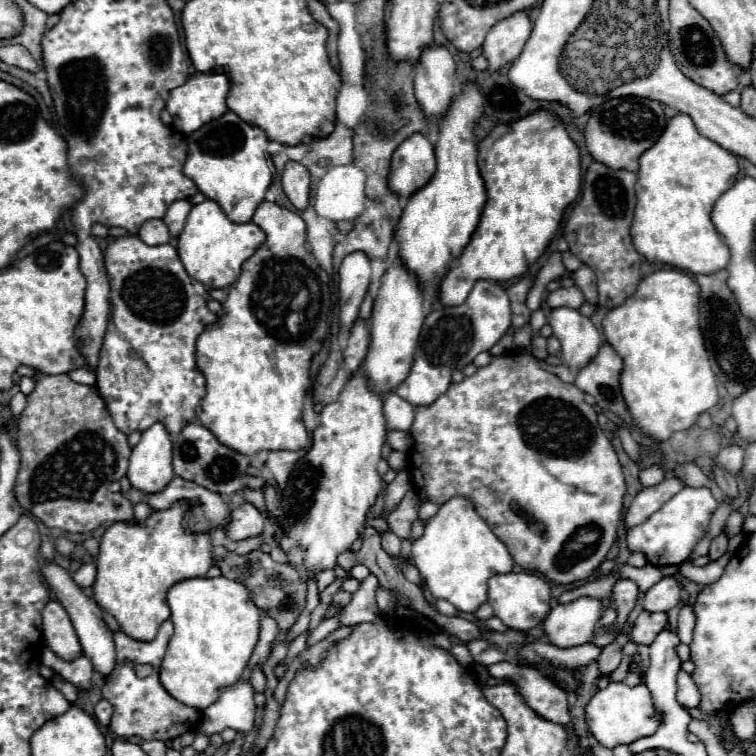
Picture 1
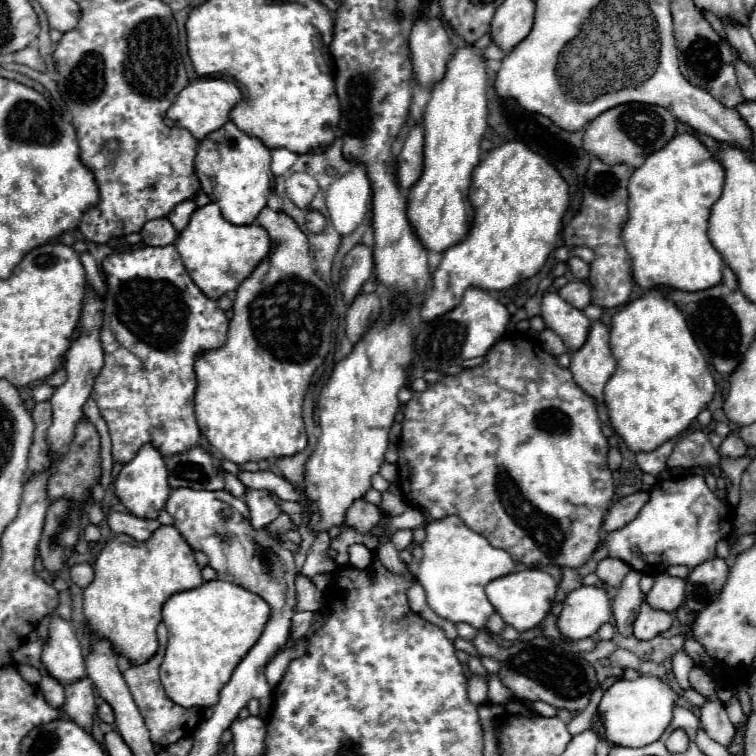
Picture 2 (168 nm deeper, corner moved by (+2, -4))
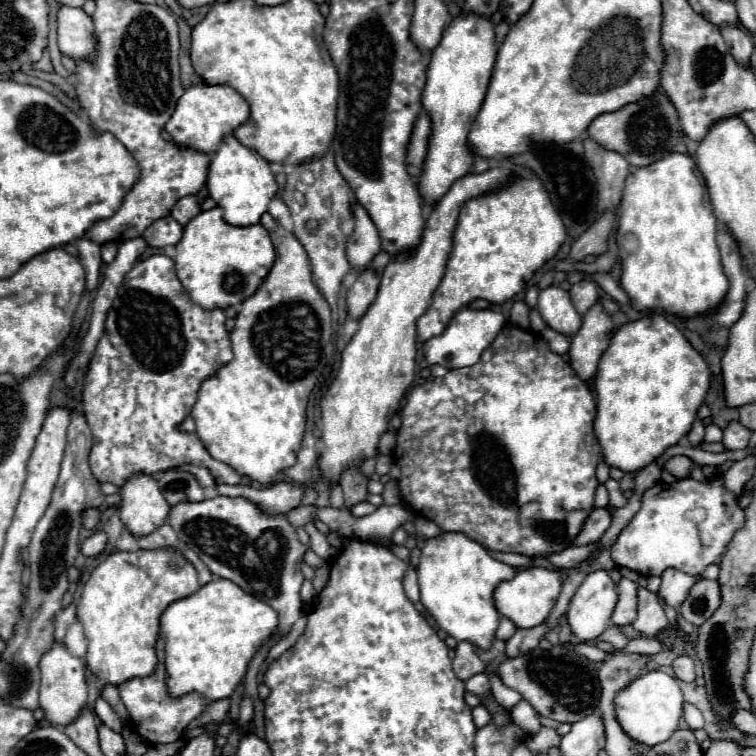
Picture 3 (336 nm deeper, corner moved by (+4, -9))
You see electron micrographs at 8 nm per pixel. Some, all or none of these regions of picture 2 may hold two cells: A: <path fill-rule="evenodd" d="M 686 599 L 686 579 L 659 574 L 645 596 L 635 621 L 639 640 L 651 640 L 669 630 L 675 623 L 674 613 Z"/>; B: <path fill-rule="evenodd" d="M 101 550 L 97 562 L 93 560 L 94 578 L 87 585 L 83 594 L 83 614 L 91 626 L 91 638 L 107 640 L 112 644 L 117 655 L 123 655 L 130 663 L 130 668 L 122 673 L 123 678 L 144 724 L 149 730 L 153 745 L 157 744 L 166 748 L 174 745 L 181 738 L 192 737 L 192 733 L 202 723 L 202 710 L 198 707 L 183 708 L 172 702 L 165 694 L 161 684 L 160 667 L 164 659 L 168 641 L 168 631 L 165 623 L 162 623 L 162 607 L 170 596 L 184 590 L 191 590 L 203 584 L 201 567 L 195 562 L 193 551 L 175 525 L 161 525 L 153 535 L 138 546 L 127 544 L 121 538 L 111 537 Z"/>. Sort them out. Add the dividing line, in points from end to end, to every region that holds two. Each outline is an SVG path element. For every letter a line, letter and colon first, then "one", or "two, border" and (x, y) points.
A: two, border (644, 600), (652, 607), (663, 609), (673, 614)
B: two, border (161, 623), (155, 630), (158, 643), (156, 651), (143, 663), (130, 666)

